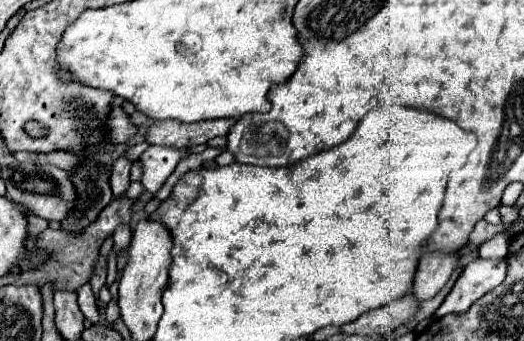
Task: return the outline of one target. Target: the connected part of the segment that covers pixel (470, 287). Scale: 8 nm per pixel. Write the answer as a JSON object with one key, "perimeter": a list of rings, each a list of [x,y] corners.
{"perimeter":[[[477,259],[469,263],[463,269],[457,283],[453,285],[447,299],[435,311],[435,317],[441,319],[449,313],[467,311],[479,297],[501,285],[505,277],[507,277],[507,259],[497,259],[497,261]]]}

